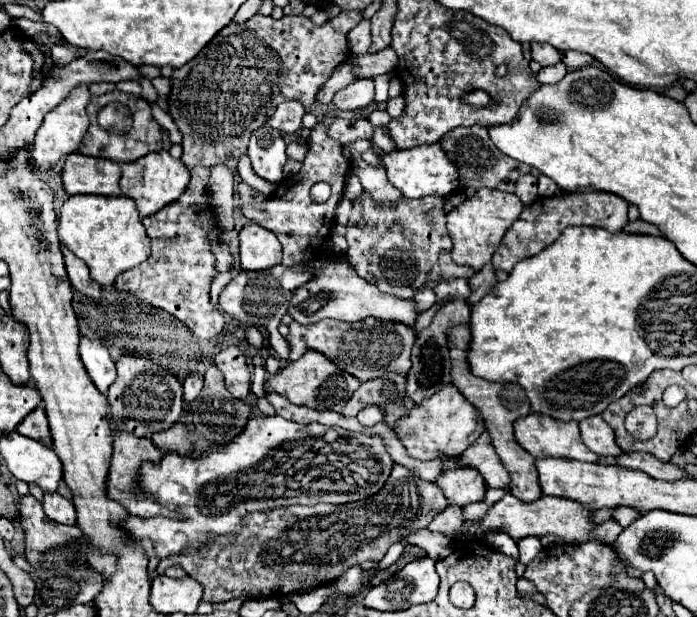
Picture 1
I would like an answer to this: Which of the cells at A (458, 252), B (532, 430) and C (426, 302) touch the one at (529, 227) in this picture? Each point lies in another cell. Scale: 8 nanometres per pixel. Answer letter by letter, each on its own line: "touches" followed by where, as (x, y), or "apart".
A: touches (506, 232)
B: apart
C: apart

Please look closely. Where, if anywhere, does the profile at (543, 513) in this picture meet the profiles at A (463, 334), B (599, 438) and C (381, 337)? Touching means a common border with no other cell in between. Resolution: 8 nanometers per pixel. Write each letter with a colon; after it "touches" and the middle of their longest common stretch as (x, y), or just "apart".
A: touches (522, 500)
B: apart
C: apart

